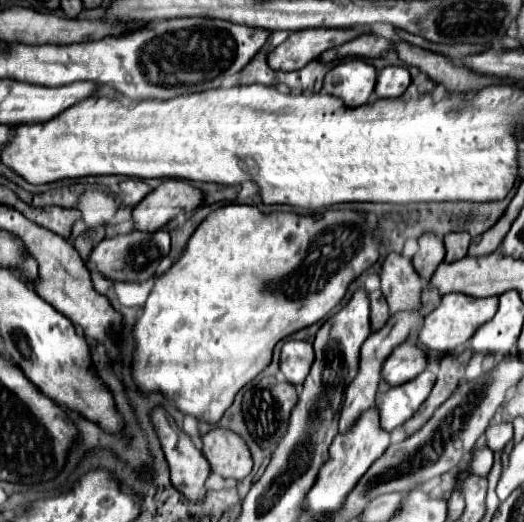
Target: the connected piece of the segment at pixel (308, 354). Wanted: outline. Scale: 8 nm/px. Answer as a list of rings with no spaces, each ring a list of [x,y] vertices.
[[[286,341],[280,355],[280,371],[286,381],[300,387],[314,363],[314,349],[308,341]]]

